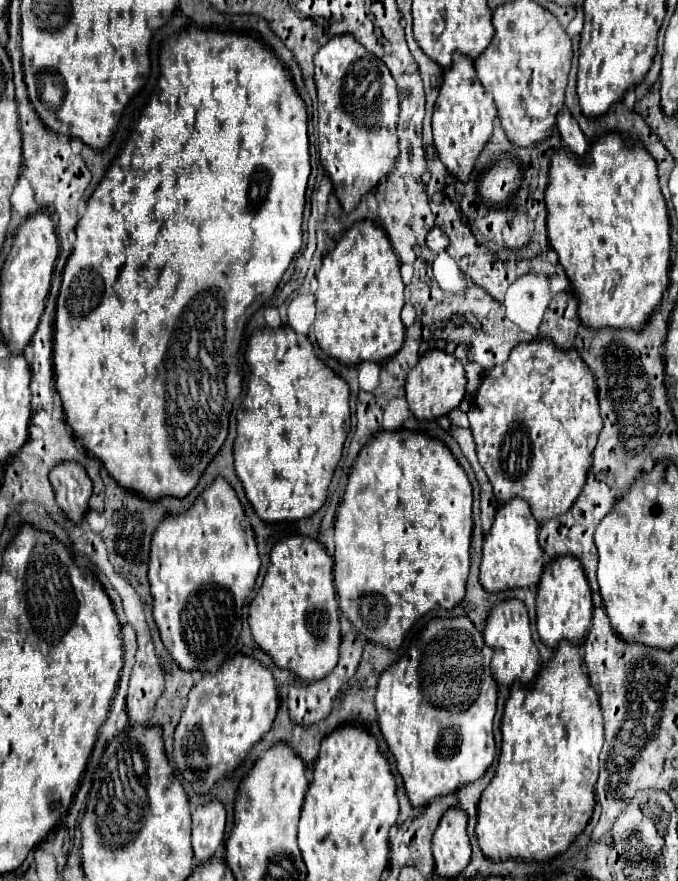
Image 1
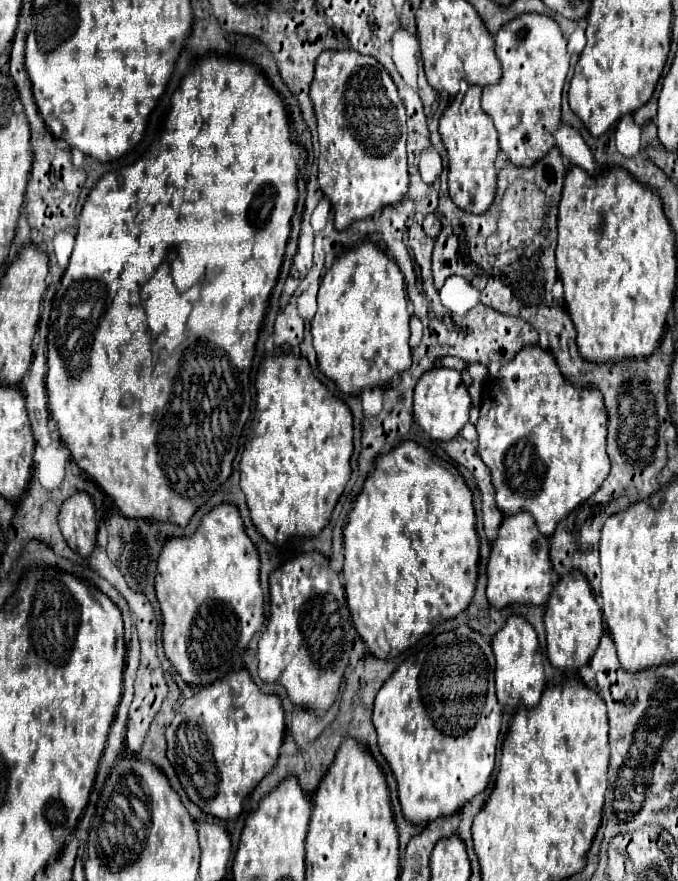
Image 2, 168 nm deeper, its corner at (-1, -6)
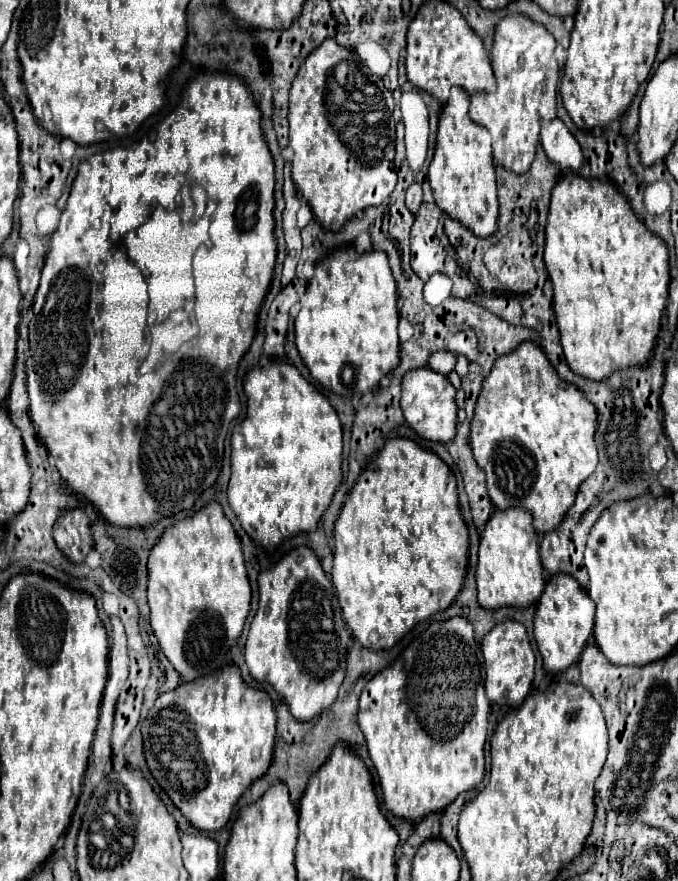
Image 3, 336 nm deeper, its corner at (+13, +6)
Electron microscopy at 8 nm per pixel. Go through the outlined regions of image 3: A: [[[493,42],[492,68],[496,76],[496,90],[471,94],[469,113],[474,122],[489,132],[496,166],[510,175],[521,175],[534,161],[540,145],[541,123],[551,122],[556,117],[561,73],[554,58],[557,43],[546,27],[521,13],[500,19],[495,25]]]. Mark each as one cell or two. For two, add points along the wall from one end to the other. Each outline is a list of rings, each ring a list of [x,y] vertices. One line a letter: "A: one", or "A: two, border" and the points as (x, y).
A: one

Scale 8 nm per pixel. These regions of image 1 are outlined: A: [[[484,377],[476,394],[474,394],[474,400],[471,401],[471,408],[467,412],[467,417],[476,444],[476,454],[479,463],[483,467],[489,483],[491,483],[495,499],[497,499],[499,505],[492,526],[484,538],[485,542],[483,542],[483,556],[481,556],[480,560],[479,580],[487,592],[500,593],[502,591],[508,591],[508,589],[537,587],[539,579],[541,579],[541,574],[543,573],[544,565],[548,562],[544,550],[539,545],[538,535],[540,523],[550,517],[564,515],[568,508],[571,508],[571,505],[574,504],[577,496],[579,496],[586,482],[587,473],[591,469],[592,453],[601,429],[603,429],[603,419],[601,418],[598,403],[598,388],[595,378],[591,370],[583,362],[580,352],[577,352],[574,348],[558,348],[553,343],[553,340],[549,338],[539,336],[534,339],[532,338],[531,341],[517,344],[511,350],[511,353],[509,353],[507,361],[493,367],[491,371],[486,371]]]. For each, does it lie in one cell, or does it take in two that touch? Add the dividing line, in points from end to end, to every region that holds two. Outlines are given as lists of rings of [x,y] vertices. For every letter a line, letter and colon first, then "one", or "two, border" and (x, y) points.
A: two, border (499, 504), (512, 497), (520, 496), (526, 501), (532, 515), (540, 522)

